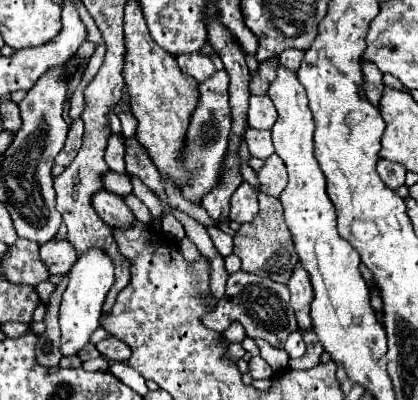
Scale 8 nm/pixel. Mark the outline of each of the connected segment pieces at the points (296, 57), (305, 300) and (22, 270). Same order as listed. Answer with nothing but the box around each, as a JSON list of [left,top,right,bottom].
[[278,48,304,70],[288,264,312,328],[2,238,50,286]]

